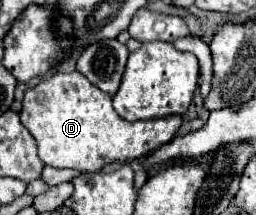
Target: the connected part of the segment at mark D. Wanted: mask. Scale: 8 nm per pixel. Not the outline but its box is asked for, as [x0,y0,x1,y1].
[19,70,183,172]

